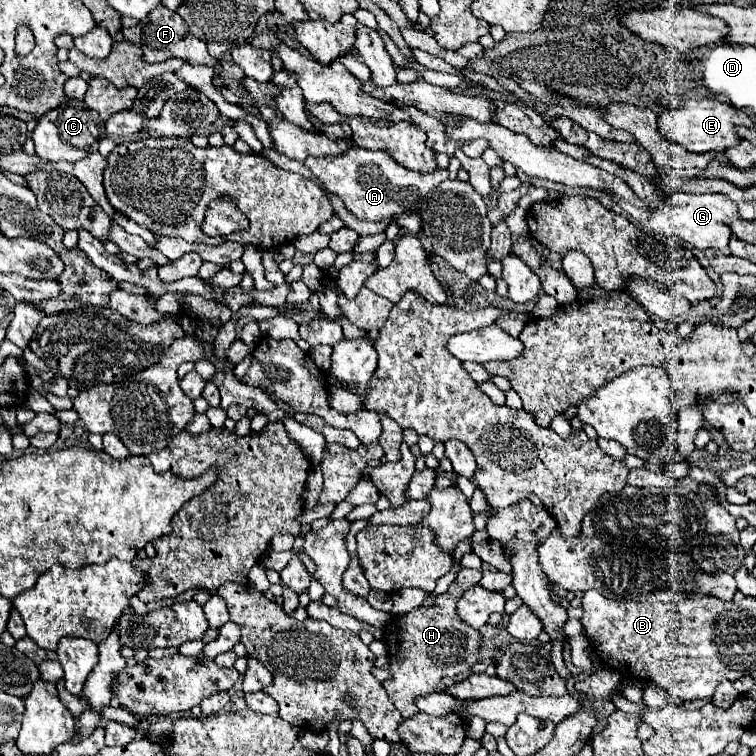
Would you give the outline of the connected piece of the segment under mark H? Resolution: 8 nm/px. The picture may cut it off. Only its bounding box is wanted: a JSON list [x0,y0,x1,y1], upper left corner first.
[382,568,480,718]

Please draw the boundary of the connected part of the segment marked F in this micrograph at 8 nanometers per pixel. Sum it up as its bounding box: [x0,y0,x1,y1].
[124,6,218,68]

